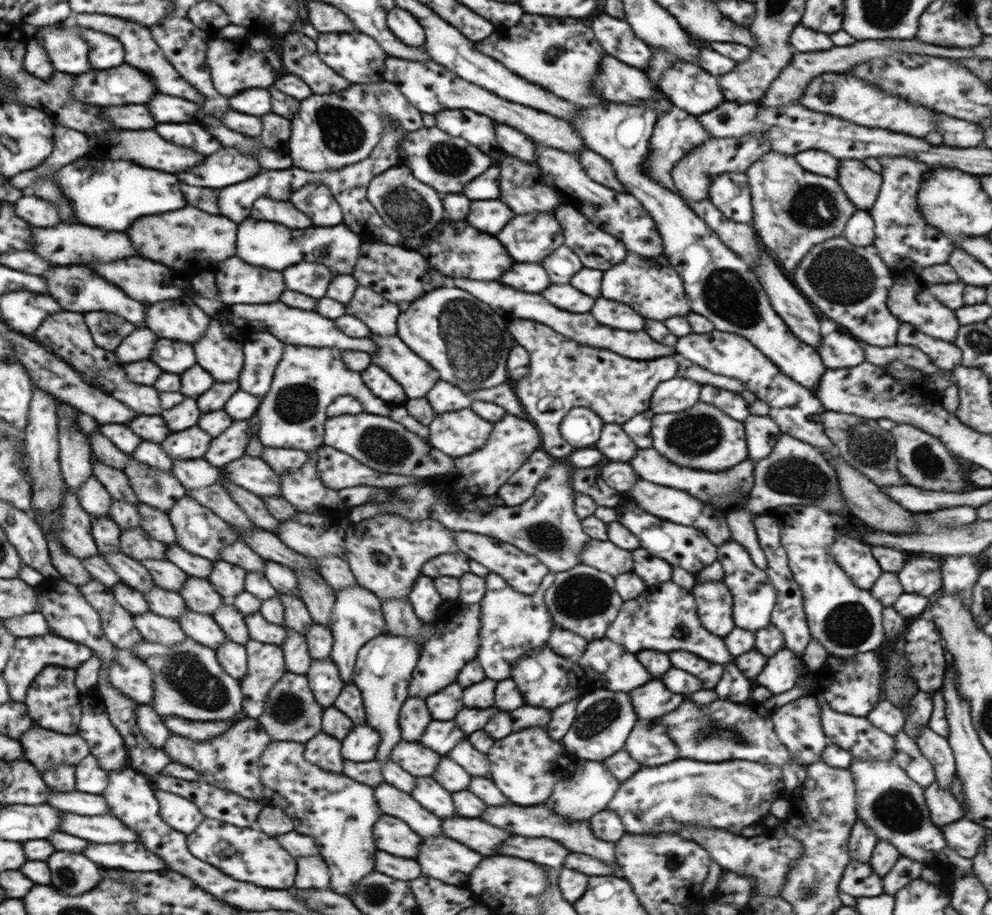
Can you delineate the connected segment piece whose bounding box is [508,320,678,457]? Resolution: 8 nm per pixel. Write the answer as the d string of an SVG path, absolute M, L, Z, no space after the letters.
M512 320L508 324L508 332L530 354L530 372L516 382L516 396L522 402L528 420L532 420L540 432L541 449L553 457L566 456L574 450L562 439L559 431L560 423L569 410L591 408L604 424L623 425L648 410L656 386L674 378L678 372L678 362L672 356L660 360L628 360L605 348L580 346L532 320Z

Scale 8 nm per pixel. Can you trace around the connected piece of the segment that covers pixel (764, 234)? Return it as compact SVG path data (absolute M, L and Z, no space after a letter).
M771 150L745 174L752 194L753 230L763 248L790 272L813 246L843 235L848 219L857 211L836 179L806 171L794 156Z

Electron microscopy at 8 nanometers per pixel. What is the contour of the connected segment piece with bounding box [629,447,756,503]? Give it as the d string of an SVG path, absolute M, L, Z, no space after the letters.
M654 447L638 449L638 454L635 454L631 460L632 462L629 462L630 466L634 468L634 472L642 480L648 480L648 482L654 482L654 484L660 484L660 486L686 490L688 494L704 503L711 502L710 496L714 498L714 496L719 496L719 494L724 494L724 492L732 492L733 490L741 490L743 496L749 496L752 487L755 485L754 469L756 462L750 458L743 460L740 464L735 464L728 470L720 472L708 472L690 467L682 468L682 466L676 466L668 458L662 456Z

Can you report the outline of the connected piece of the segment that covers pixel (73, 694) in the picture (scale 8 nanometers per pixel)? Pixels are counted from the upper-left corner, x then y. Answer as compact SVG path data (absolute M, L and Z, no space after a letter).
M58 665L44 668L30 684L26 692L25 706L28 716L34 724L56 733L70 735L77 734L81 722L81 699L83 695L75 686L76 670L66 669Z

